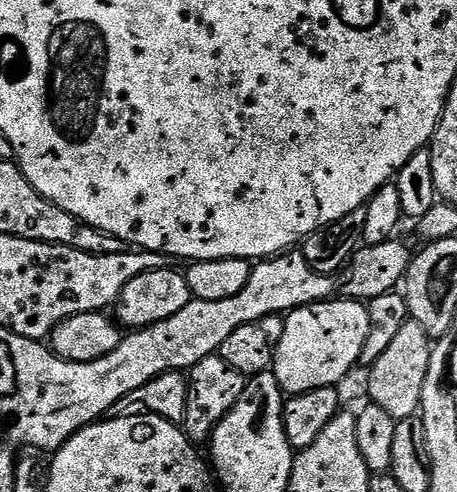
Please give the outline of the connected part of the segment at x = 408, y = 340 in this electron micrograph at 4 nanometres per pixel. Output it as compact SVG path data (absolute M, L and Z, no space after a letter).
M407 318L406 323L400 325L400 330L389 343L388 349L384 349L384 353L380 353L378 360L368 368L370 380L366 387L370 390L369 402L380 405L380 409L384 409L384 413L396 421L418 415L422 406L424 377L428 377L431 350L432 340L428 333L424 333L424 325Z

